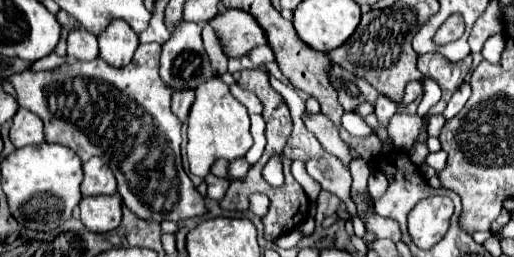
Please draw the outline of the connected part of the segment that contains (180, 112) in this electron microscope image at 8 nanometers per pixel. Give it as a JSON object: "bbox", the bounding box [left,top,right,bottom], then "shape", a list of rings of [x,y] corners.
{"bbox":[171,90,195,122],"shape":[[[175,90],[175,92],[173,92],[171,110],[173,110],[173,114],[175,114],[181,122],[187,120],[187,114],[189,114],[189,108],[191,108],[193,100],[195,100],[195,94],[193,94],[191,90]]]}

